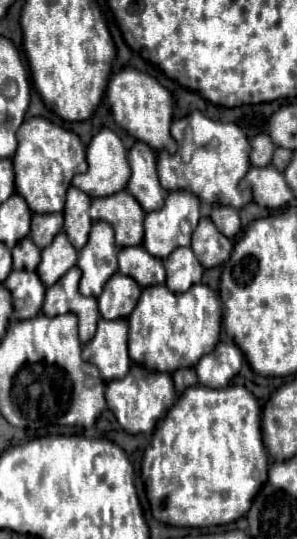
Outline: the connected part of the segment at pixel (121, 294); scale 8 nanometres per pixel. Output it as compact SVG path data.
M114 273L98 297L100 315L104 319L126 319L132 313L140 293L142 287L138 287L134 279L122 273Z

